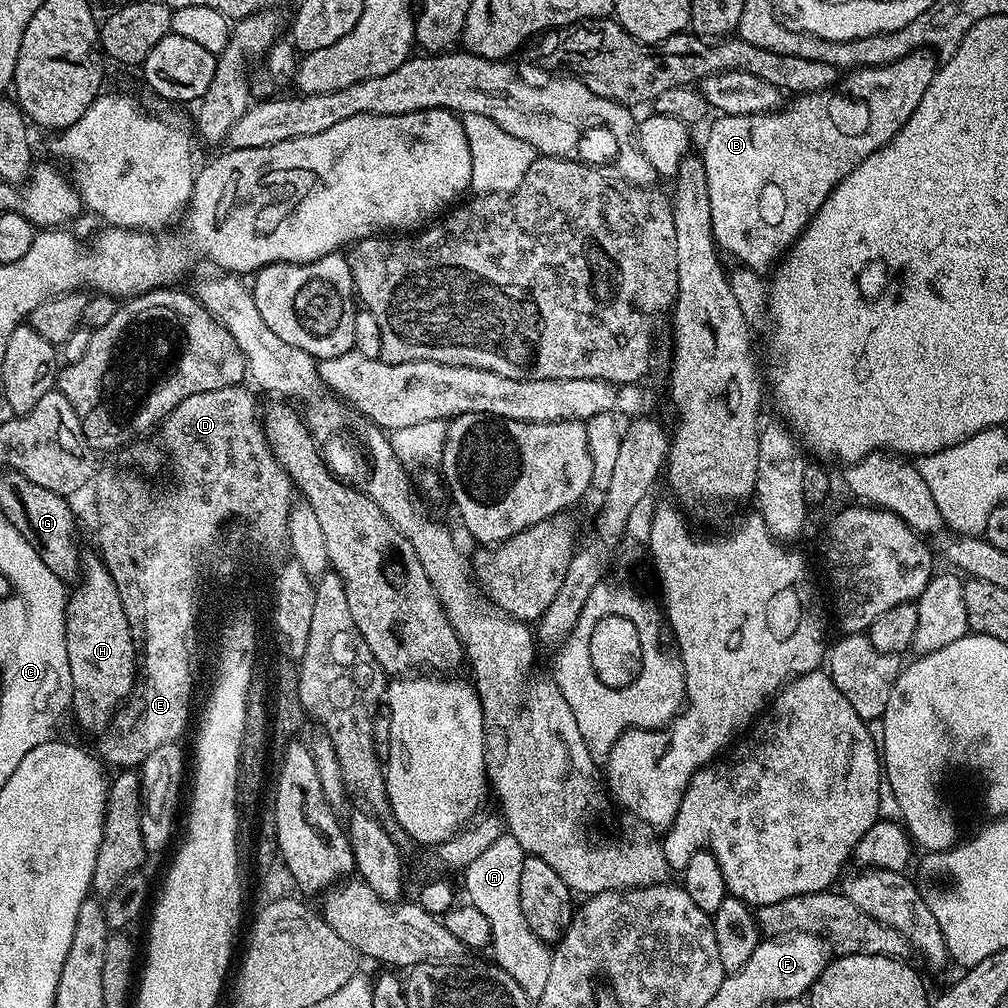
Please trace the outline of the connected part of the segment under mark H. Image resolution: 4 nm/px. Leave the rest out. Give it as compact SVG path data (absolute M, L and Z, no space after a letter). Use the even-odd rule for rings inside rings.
M99 555L83 557L80 574L68 598L66 654L70 658L71 715L84 732L99 734L133 695L138 683L138 645L110 570Z

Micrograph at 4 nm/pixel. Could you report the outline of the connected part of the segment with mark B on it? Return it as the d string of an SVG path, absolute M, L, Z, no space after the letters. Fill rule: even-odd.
M917 50L889 64L879 64L877 68L857 68L849 71L845 75L848 77L845 80L843 77L835 86L821 92L806 92L797 95L793 99L796 100L793 104L791 101L778 112L746 114L745 116L717 115L715 117L717 120L714 121L715 119L713 119L707 125L707 128L709 127L708 137L704 140L704 152L702 151L702 159L706 166L706 186L710 194L712 233L717 245L725 253L728 251L730 255L737 256L743 267L751 268L752 271L761 274L771 273L777 267L781 257L787 253L788 249L795 244L796 239L806 230L806 226L814 218L814 214L818 214L822 202L826 202L826 198L836 189L838 182L842 182L842 178L846 178L846 174L858 170L858 166L862 166L862 162L866 162L866 158L870 158L870 154L874 154L882 146L889 144L894 138L894 134L898 134L898 130L902 130L902 126L906 126L910 114L914 114L914 110L918 110L918 102L922 102L922 94L926 94L926 86L930 86L930 82L936 77L937 67L937 57L931 51Z

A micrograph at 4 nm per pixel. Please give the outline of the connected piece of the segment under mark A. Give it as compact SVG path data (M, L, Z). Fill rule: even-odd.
M502 832L482 854L474 858L462 876L468 894L467 901L485 914L486 920L490 922L490 950L494 952L493 961L506 970L518 982L518 986L522 987L529 1000L534 1002L542 996L543 987L546 986L552 952L549 945L530 930L529 923L522 914L519 883L524 858L524 850L514 836Z

